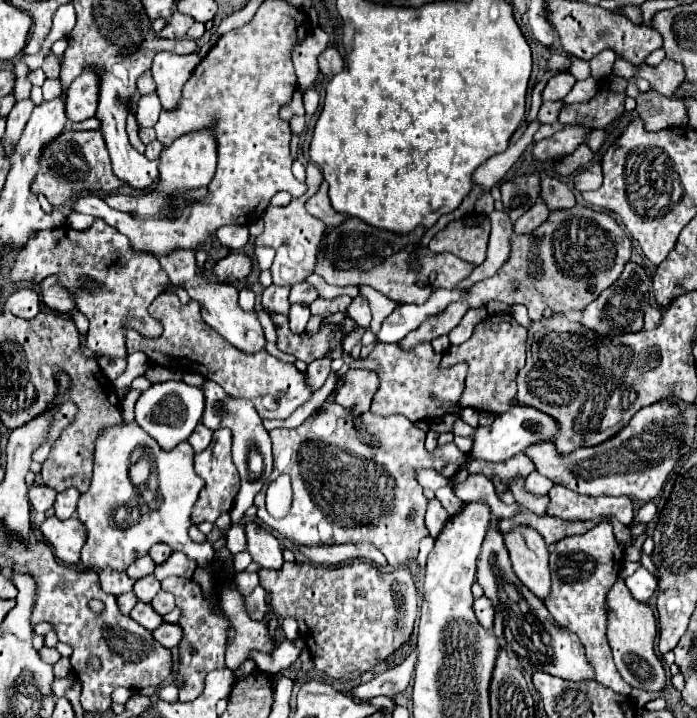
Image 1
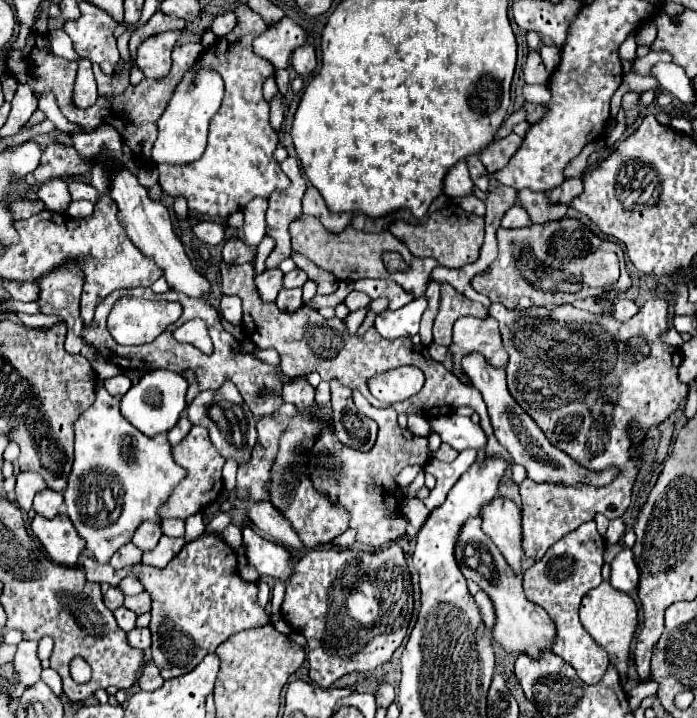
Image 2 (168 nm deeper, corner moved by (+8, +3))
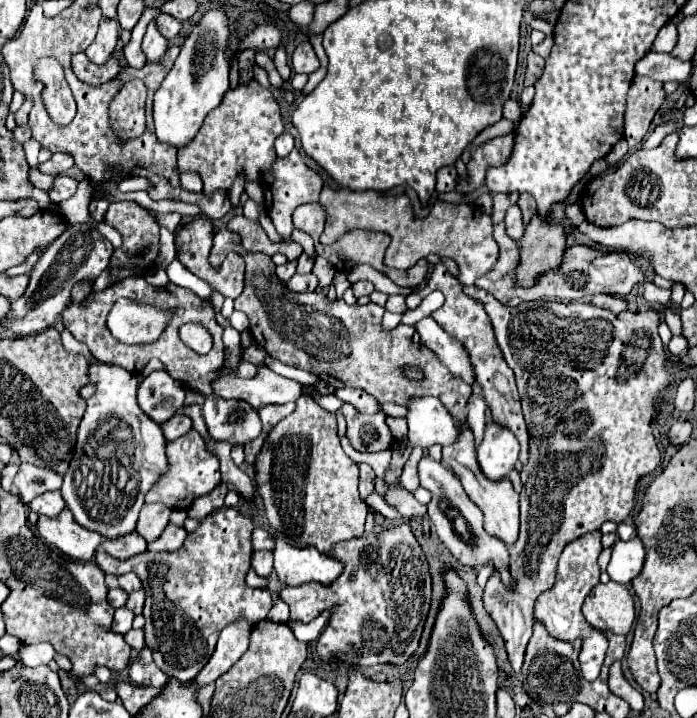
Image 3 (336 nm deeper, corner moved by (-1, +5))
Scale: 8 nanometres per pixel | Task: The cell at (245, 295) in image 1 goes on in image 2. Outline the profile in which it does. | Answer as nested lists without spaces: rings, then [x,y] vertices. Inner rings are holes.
[[[222,296],[220,310],[230,324],[236,326],[242,322],[242,300],[238,296]]]

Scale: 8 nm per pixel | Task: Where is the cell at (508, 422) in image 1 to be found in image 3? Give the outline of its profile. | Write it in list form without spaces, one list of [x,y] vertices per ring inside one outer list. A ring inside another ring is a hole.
[[[423,396],[409,398],[407,402],[407,426],[409,442],[417,448],[429,448],[433,444],[453,444],[459,430],[455,418],[439,402],[439,398]]]

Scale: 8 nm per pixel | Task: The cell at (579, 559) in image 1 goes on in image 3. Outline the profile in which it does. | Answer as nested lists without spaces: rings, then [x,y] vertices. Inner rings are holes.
[[[591,532],[585,534],[577,540],[573,540],[561,554],[559,558],[559,570],[557,570],[557,582],[551,590],[541,594],[535,602],[535,620],[543,622],[547,632],[559,640],[583,640],[583,648],[579,652],[579,664],[585,680],[595,680],[601,672],[603,658],[607,652],[607,638],[595,630],[591,624],[587,624],[581,604],[585,596],[591,592],[595,584],[599,584],[599,566],[597,566],[597,556],[601,554],[601,532]]]

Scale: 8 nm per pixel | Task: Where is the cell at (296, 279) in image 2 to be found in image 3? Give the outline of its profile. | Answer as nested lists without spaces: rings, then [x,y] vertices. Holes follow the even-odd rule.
[[[303,252],[303,254],[297,258],[297,272],[299,272],[299,274],[309,274],[311,268],[313,268],[313,264],[315,264],[315,256],[309,256],[309,254]]]

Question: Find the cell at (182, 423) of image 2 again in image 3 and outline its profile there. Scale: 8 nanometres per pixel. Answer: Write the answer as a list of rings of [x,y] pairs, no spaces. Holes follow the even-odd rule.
[[[175,414],[175,418],[169,418],[167,422],[161,424],[161,430],[163,430],[165,440],[171,442],[191,430],[191,420],[185,414]]]

